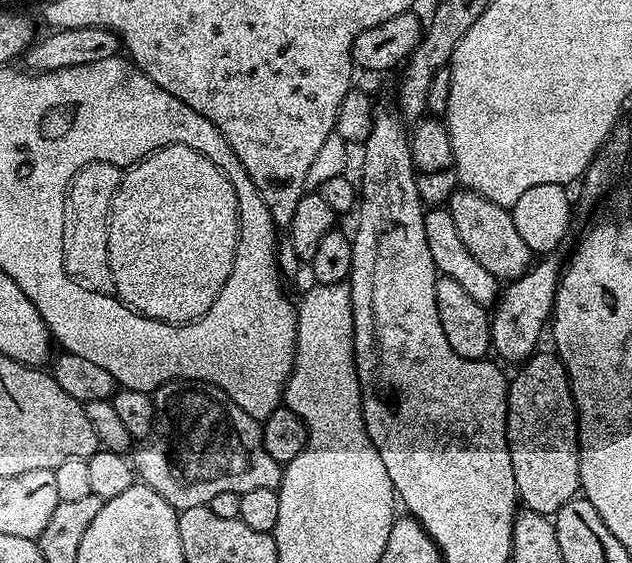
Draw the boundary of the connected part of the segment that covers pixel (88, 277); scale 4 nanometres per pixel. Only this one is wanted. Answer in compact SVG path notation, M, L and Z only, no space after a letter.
M95 160L76 172L64 195L63 266L80 289L91 293L111 295L115 291L109 266L108 218L117 186L122 180L119 167Z

